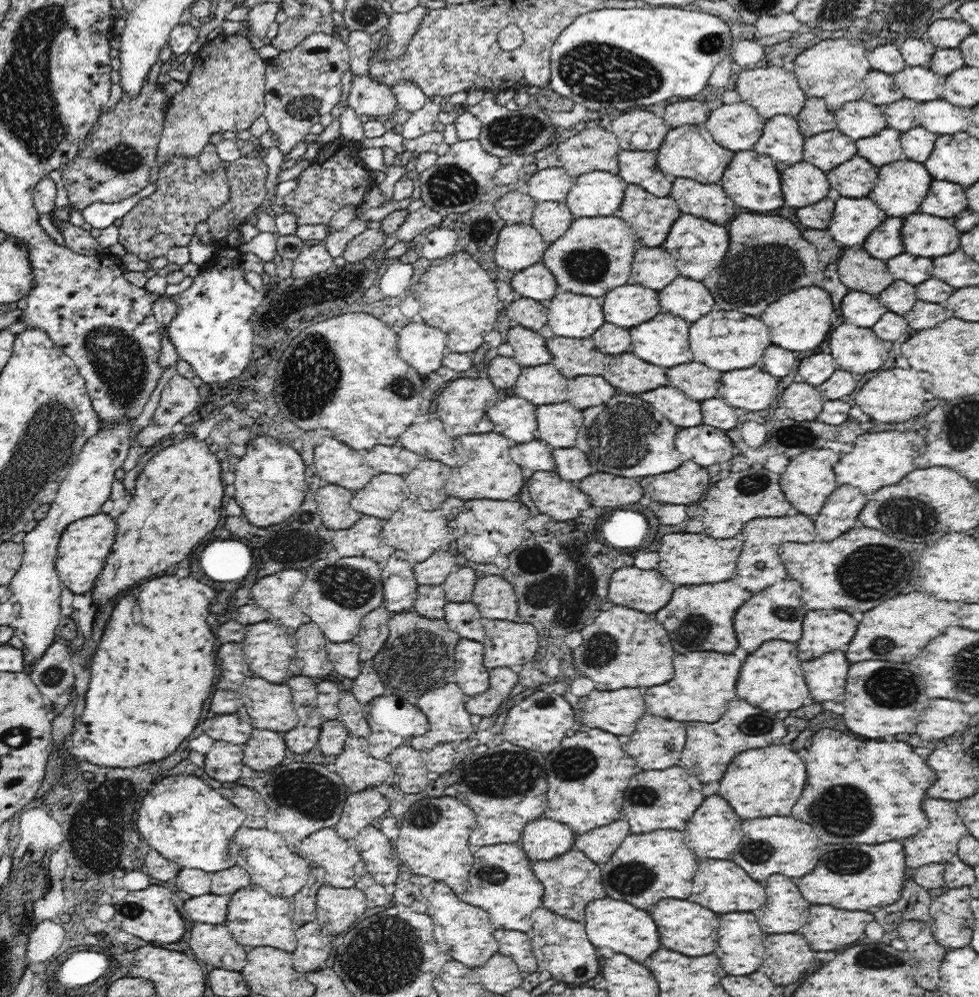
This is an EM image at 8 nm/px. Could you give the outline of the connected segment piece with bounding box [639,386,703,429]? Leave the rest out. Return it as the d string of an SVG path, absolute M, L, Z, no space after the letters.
M663 386L642 393L639 397L680 429L700 426L703 423L701 403L692 400L684 392L678 392L678 388Z

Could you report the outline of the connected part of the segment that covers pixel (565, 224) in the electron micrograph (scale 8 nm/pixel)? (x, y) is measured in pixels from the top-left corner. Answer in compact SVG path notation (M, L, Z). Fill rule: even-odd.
M546 201L536 204L530 223L542 235L543 241L551 245L570 228L572 221L572 213L565 201Z

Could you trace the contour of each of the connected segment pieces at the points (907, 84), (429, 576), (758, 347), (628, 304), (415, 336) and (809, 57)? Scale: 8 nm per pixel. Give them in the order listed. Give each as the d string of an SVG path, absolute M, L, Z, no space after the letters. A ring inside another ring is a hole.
M908 66L893 77L904 97L919 103L938 100L938 88L942 88L946 80L930 68Z
M438 549L424 562L413 566L413 573L419 585L439 586L458 567L457 559L447 550Z
M710 312L702 320L690 326L690 346L694 352L694 362L702 362L708 368L725 372L750 368L762 358L762 352L770 346L770 332L764 322L742 312Z
M632 282L607 292L601 299L605 322L631 329L661 313L659 291Z
M422 322L408 324L397 336L399 355L420 375L427 375L443 366L447 351L446 334Z
M832 38L822 40L809 50L798 55L795 62L795 75L800 88L808 97L823 98L827 108L838 111L847 102L864 98L867 88L864 84L866 74L872 70L863 46L850 43L850 40Z

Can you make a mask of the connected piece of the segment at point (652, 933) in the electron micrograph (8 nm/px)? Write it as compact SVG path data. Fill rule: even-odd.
M606 897L593 900L585 906L585 930L590 943L596 948L610 948L632 960L644 962L652 952L660 948L660 936L654 920L648 912L636 908L633 904Z

